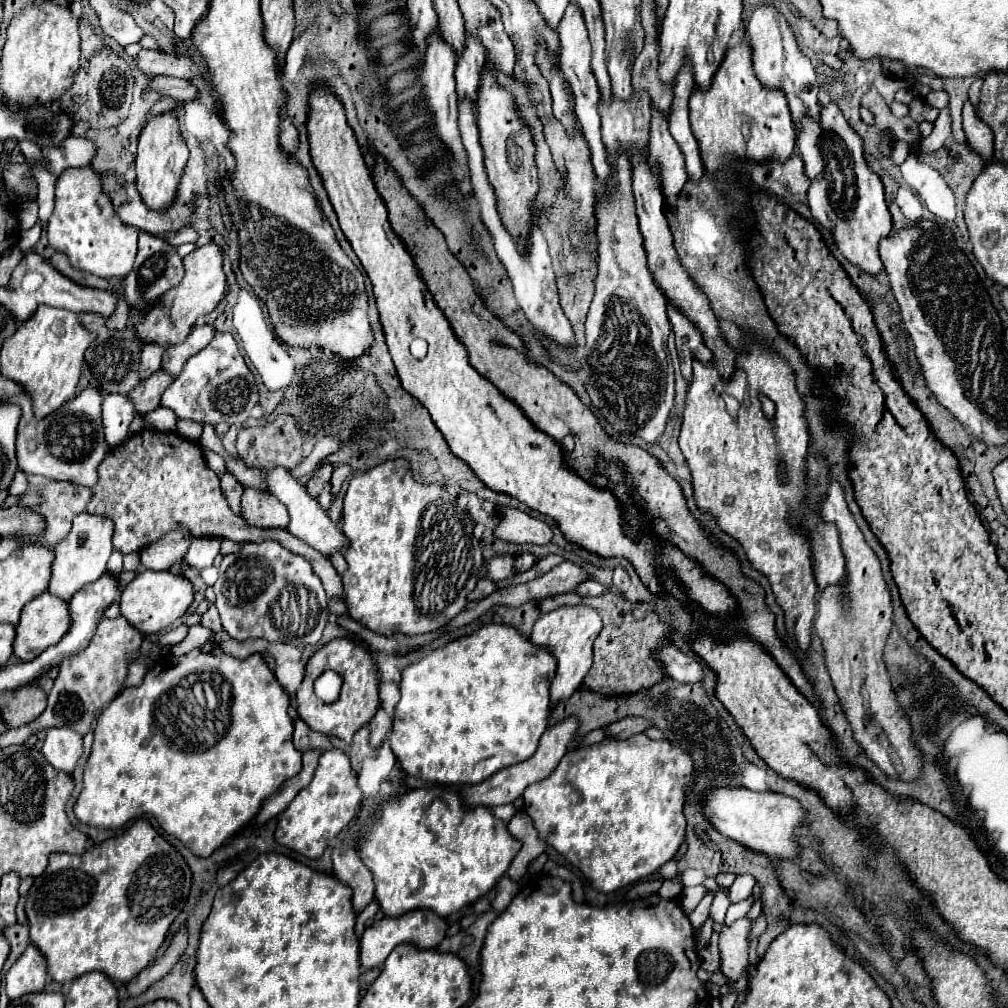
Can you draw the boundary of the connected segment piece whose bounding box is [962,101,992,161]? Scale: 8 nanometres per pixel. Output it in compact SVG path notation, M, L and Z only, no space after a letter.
M966 101L962 107L962 121L964 121L964 133L968 139L968 145L972 145L972 149L976 149L978 153L984 153L984 159L990 161L992 159L992 131L988 129L988 125L980 121L970 101Z

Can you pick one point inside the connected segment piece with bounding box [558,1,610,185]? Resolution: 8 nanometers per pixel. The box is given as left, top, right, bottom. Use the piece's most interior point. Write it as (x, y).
(576, 55)

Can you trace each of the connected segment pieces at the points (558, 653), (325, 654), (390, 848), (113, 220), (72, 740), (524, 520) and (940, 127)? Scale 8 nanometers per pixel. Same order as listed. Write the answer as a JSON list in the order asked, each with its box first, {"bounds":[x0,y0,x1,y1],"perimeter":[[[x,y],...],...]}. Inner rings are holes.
[{"bounds":[530,605,602,703],"perimeter":[[[562,605],[550,613],[540,615],[530,635],[530,641],[536,645],[550,647],[558,661],[556,677],[552,679],[552,685],[550,685],[552,703],[568,699],[582,685],[582,679],[592,665],[592,645],[600,635],[600,631],[602,631],[602,617],[598,615],[596,609],[588,605],[572,605],[572,607]]]},{"bounds":[296,639,380,743],"perimeter":[[[334,639],[334,641],[326,643],[322,649],[318,649],[306,663],[304,681],[296,693],[298,717],[314,731],[320,731],[324,735],[334,735],[334,737],[350,743],[352,735],[362,725],[370,723],[370,719],[374,717],[374,713],[380,705],[378,683],[380,683],[380,673],[378,673],[372,653],[368,649],[364,649],[360,643],[354,643],[350,639]],[[328,669],[336,671],[342,677],[342,691],[334,703],[322,703],[314,695],[314,681]]]},{"bounds":[358,787,522,917],"perimeter":[[[434,787],[430,791],[412,789],[408,797],[400,797],[400,801],[384,805],[384,809],[380,809],[372,819],[372,825],[368,825],[368,833],[362,835],[358,853],[374,875],[376,901],[386,917],[400,917],[400,913],[408,913],[412,909],[432,909],[436,915],[448,917],[490,893],[508,871],[520,847],[522,841],[508,831],[508,825],[502,819],[494,817],[490,807],[478,805],[468,809],[456,791]]]},{"bounds":[48,165,138,277],"perimeter":[[[90,165],[80,169],[66,169],[56,181],[56,207],[48,221],[48,241],[50,245],[68,255],[70,263],[80,269],[94,273],[98,277],[126,277],[134,265],[138,229],[124,225],[104,193],[102,177]]]},{"bounds":[42,729,82,775],"perimeter":[[[48,729],[42,755],[56,769],[72,775],[78,759],[82,757],[82,737],[72,729]]]},{"bounds":[496,507,552,545],"perimeter":[[[502,507],[498,511],[498,527],[496,537],[512,543],[534,543],[534,545],[546,545],[552,541],[552,529],[546,521],[536,519],[520,509]]]},{"bounds":[920,107,952,153],"perimeter":[[[944,107],[934,121],[932,133],[920,141],[920,149],[926,153],[932,153],[940,149],[950,139],[950,135],[952,135],[952,117],[950,117],[950,109]]]}]

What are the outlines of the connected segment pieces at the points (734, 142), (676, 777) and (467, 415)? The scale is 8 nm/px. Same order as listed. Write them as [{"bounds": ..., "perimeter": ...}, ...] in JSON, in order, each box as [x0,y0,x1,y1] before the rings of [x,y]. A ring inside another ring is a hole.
[{"bounds":[690,35,794,171],"perimeter":[[[744,35],[734,47],[728,47],[720,69],[716,71],[716,75],[712,77],[712,83],[708,89],[698,89],[694,87],[692,95],[690,95],[690,125],[692,125],[692,133],[696,135],[696,139],[700,141],[700,149],[702,149],[702,161],[704,167],[708,171],[714,169],[728,169],[736,159],[750,159],[750,161],[766,161],[766,159],[788,159],[790,153],[794,151],[794,125],[792,125],[792,117],[790,117],[790,109],[784,97],[784,91],[780,89],[768,89],[764,87],[754,69],[752,69],[752,47],[748,37]],[[744,115],[752,121],[750,125],[750,139],[746,141],[742,135],[742,121]]]},{"bounds":[524,735,696,893],"perimeter":[[[636,735],[630,739],[614,739],[614,737],[606,737],[600,743],[582,747],[582,749],[574,749],[570,753],[564,755],[564,761],[560,761],[560,765],[556,767],[556,771],[552,775],[548,775],[544,781],[540,783],[532,783],[526,791],[524,791],[524,811],[532,817],[536,829],[540,831],[542,839],[546,839],[548,845],[552,845],[560,855],[564,855],[572,865],[576,865],[590,881],[596,889],[604,891],[604,893],[614,893],[618,889],[624,889],[628,885],[640,883],[644,879],[648,879],[650,875],[654,875],[656,869],[660,869],[664,863],[668,863],[676,851],[680,849],[684,835],[686,835],[686,819],[684,819],[684,801],[688,791],[692,789],[692,785],[696,783],[696,775],[694,775],[694,761],[692,757],[680,749],[678,745],[672,745],[670,741],[652,741],[650,737]]]},{"bounds":[306,83,736,617],"perimeter":[[[314,83],[310,89],[306,131],[312,163],[338,215],[340,229],[374,285],[380,321],[400,383],[428,409],[450,451],[464,461],[488,489],[508,493],[530,509],[552,517],[568,541],[602,557],[628,559],[652,593],[664,589],[656,575],[656,567],[672,569],[686,587],[688,597],[704,611],[720,617],[732,615],[736,609],[734,597],[730,597],[726,587],[718,581],[706,577],[692,559],[672,549],[672,545],[660,549],[652,537],[628,541],[622,533],[620,505],[616,505],[612,493],[596,489],[576,477],[576,473],[564,465],[562,449],[548,435],[536,431],[520,409],[502,397],[500,391],[470,365],[464,345],[454,337],[444,313],[436,307],[430,291],[426,291],[404,243],[392,233],[386,205],[374,187],[360,145],[346,123],[344,105],[326,83]],[[414,339],[424,339],[428,343],[424,357],[414,357],[410,353]]]}]

